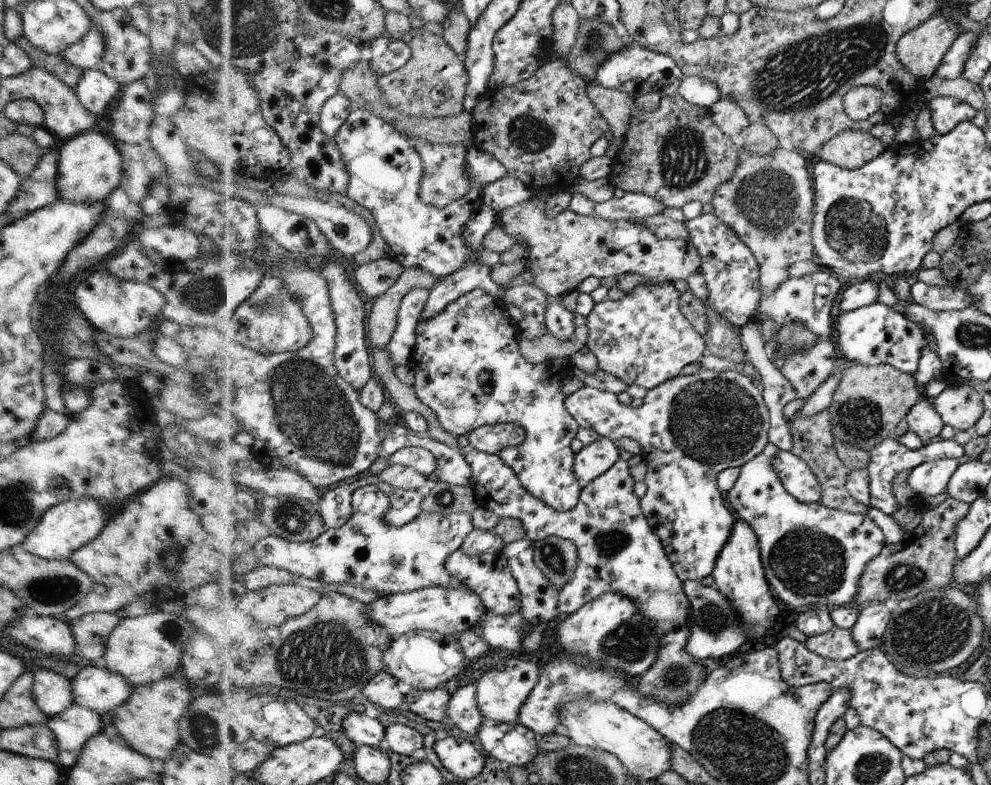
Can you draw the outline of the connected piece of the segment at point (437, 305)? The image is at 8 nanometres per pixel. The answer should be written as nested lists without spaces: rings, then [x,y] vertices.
[[[470,260],[470,264],[464,270],[440,277],[440,282],[431,291],[430,300],[423,312],[423,320],[428,322],[430,318],[442,314],[452,302],[460,300],[462,296],[470,294],[470,291],[476,288],[484,290],[486,294],[490,294],[502,303],[505,290],[492,280],[490,269],[491,267],[486,264]]]

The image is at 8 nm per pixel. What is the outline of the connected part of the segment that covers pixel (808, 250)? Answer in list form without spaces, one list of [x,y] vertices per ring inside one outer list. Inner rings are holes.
[[[742,147],[734,176],[717,189],[710,202],[714,216],[734,230],[758,262],[761,296],[772,296],[780,284],[794,278],[792,264],[816,260],[811,234],[816,198],[813,176],[814,164],[806,152],[779,147],[768,156],[758,156]]]

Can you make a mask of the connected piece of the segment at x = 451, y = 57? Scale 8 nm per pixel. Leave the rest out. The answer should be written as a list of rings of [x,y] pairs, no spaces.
[[[424,31],[408,44],[412,48],[408,64],[380,78],[386,102],[406,116],[460,116],[465,112],[464,100],[470,82],[467,62],[456,54],[442,35]]]

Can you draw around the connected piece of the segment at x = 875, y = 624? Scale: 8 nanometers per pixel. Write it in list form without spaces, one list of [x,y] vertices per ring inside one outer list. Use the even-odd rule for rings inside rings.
[[[874,602],[866,608],[860,609],[860,618],[851,628],[852,638],[858,644],[860,651],[872,650],[882,644],[891,613],[884,603]]]

